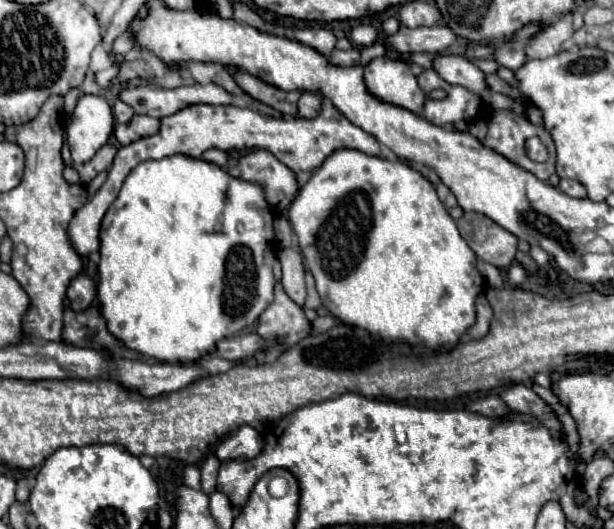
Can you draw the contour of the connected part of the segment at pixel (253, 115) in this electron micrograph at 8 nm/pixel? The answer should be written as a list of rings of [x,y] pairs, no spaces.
[[[323,98],[321,114],[313,120],[305,118],[293,118],[285,122],[285,118],[265,118],[259,112],[253,112],[249,108],[235,108],[235,106],[211,106],[211,104],[193,104],[187,106],[171,116],[161,118],[161,130],[159,134],[145,136],[137,142],[131,142],[127,146],[121,146],[111,168],[105,184],[99,188],[99,192],[85,204],[81,206],[71,224],[69,224],[69,238],[75,246],[75,250],[81,256],[87,256],[95,250],[99,250],[99,228],[101,220],[111,206],[111,202],[117,198],[119,188],[125,180],[125,176],[141,162],[145,160],[159,160],[165,156],[173,154],[187,154],[193,158],[199,158],[205,150],[209,148],[221,148],[221,150],[251,150],[251,148],[263,148],[269,150],[279,162],[283,162],[287,168],[293,172],[299,170],[315,170],[323,164],[323,160],[339,150],[339,148],[355,148],[365,154],[381,154],[379,142],[363,132],[361,128],[353,126],[331,102]]]

